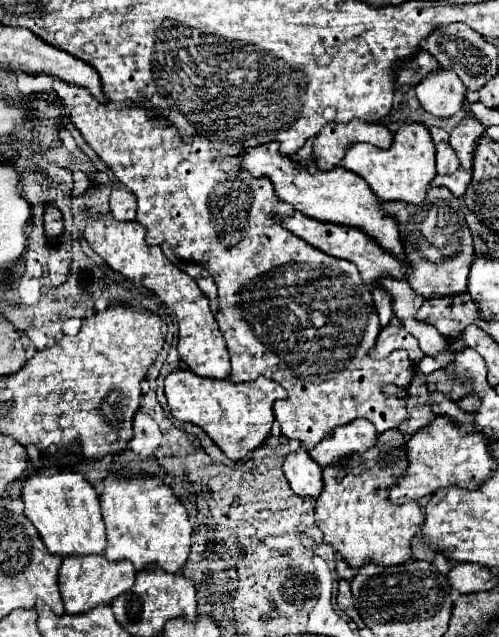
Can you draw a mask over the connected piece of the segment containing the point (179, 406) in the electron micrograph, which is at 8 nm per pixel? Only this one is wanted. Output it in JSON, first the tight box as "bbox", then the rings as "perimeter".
{"bbox":[165,371,287,461],"perimeter":[[[173,371],[171,375],[167,375],[165,395],[175,419],[199,425],[233,461],[247,459],[251,451],[261,447],[275,421],[273,403],[277,399],[287,399],[287,391],[277,381],[265,377],[249,383],[231,383],[229,379],[215,381],[197,377],[193,371]]]}

